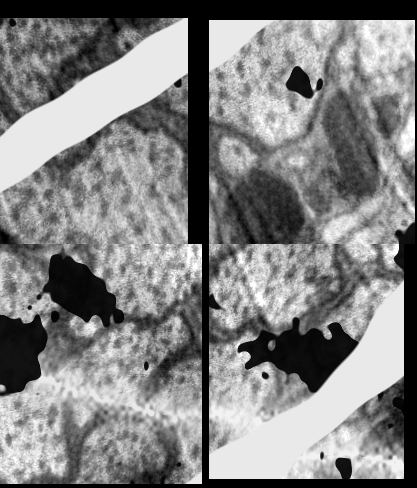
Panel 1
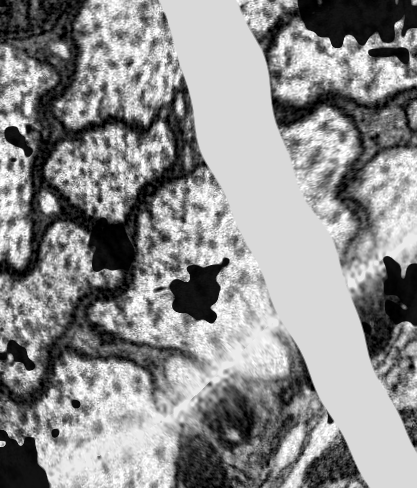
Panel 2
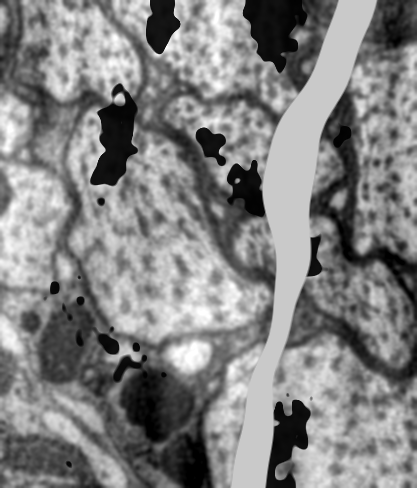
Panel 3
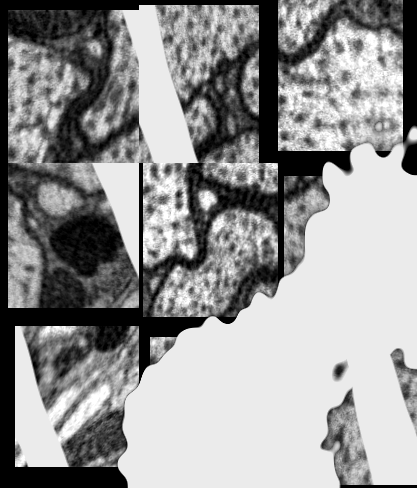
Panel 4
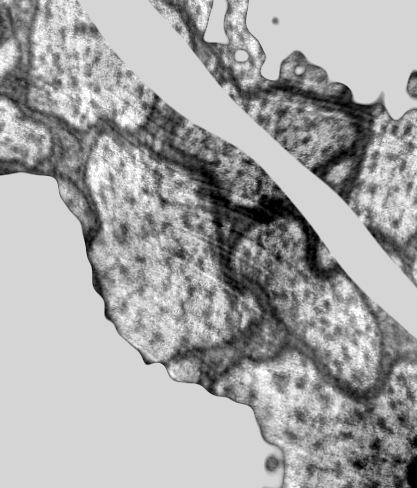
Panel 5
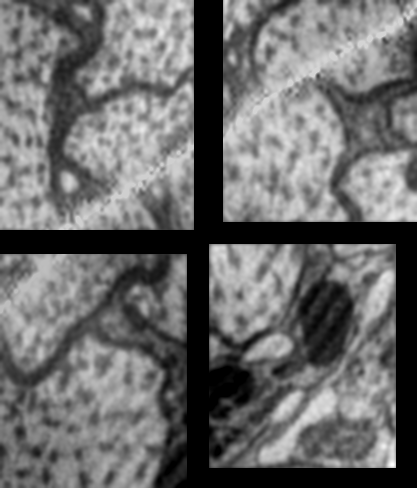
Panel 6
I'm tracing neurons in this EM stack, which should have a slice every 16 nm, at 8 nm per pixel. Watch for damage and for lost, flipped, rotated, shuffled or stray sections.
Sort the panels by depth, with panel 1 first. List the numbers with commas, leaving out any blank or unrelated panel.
1, 3, 4, 5, 6, 2

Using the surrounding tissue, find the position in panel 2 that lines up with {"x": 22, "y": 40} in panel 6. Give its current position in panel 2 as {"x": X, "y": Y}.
{"x": 5, "y": 78}

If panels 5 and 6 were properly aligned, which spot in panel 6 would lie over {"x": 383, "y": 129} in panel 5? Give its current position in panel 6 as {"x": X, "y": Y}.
{"x": 39, "y": 140}

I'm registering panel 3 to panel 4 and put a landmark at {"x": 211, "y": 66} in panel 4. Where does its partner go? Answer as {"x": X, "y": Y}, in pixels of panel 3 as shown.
{"x": 177, "y": 69}

